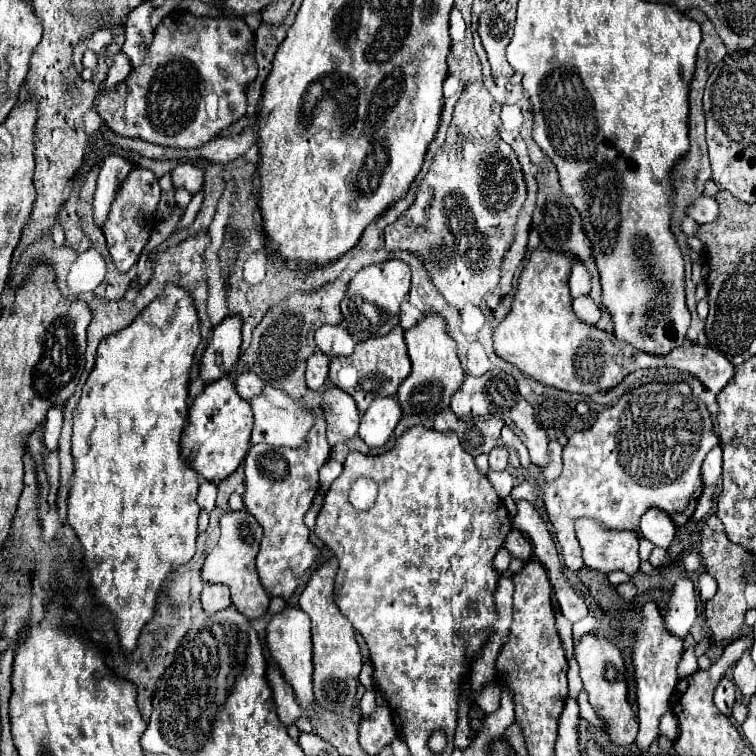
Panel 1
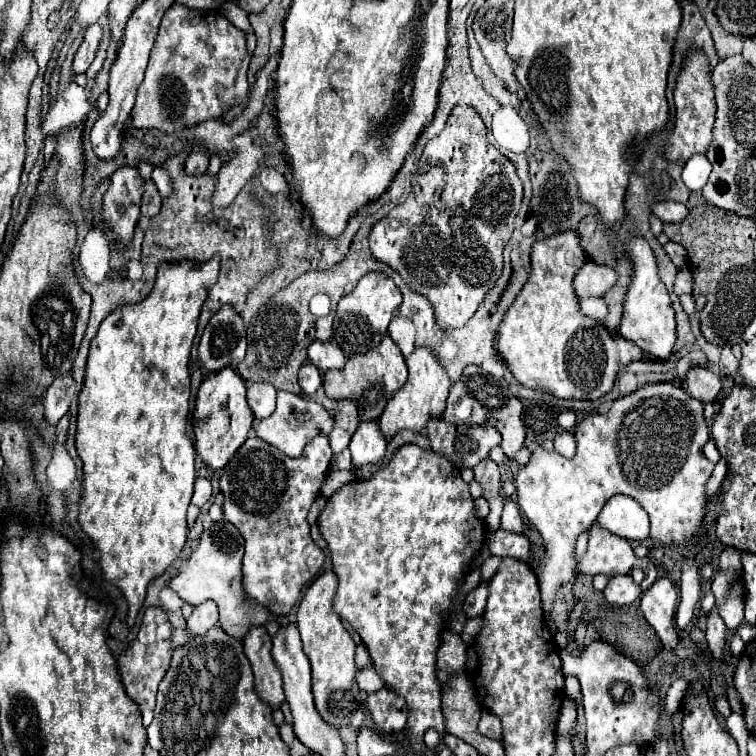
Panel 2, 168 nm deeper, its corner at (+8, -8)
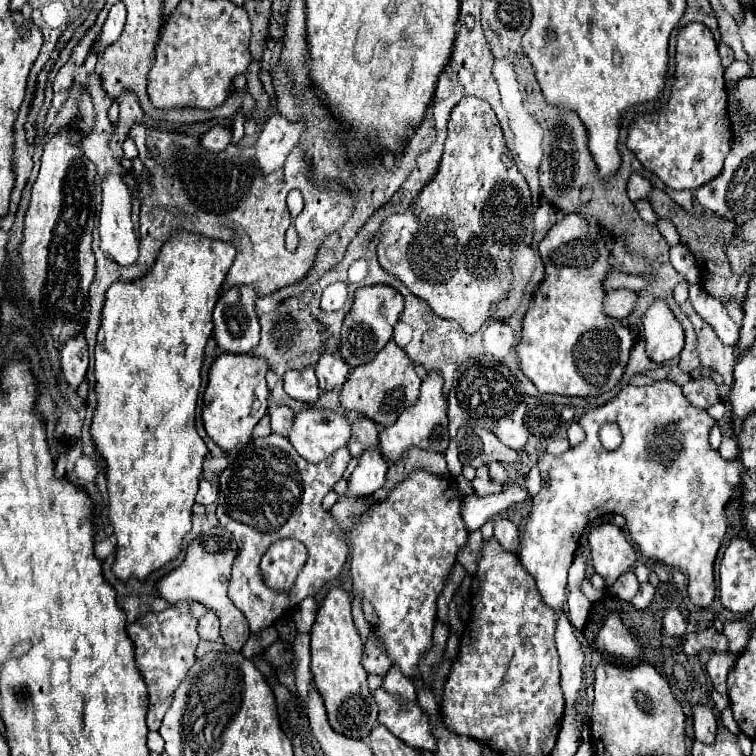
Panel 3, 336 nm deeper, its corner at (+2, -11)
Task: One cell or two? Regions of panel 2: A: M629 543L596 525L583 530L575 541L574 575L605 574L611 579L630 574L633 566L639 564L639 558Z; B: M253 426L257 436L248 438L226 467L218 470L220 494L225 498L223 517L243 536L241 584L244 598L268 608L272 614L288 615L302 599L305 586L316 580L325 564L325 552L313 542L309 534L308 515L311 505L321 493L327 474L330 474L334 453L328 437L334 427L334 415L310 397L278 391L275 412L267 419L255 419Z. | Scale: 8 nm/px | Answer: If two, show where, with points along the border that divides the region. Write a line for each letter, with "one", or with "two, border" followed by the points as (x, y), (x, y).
A: two, border (589, 528), (587, 547), (578, 564), (580, 572)
B: two, border (256, 436), (264, 439), (291, 457), (299, 457), (304, 446), (316, 435), (328, 436)

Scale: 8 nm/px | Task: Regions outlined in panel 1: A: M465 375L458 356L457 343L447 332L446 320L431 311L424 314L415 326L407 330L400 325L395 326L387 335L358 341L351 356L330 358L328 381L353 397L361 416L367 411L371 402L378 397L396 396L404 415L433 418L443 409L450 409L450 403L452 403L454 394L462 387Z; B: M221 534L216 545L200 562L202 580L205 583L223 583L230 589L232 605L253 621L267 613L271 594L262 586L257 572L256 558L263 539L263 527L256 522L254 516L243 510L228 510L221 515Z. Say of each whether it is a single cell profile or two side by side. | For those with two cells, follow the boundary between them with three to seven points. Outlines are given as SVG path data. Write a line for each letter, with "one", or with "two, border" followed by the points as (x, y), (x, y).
A: two, border (404, 330), (403, 336), (411, 368), (406, 378), (396, 389), (395, 395)
B: one

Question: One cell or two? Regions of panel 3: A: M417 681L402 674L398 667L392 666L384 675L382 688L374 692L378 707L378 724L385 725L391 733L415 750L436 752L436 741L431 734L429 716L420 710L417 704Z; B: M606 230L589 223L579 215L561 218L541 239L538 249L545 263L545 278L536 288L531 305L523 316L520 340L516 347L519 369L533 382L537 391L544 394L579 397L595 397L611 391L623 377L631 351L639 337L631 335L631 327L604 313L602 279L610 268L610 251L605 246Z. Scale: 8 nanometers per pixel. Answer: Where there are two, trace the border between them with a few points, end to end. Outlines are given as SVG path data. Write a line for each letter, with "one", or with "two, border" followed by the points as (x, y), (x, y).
A: two, border (381, 688), (392, 694), (402, 704), (413, 699), (415, 700)
B: one

